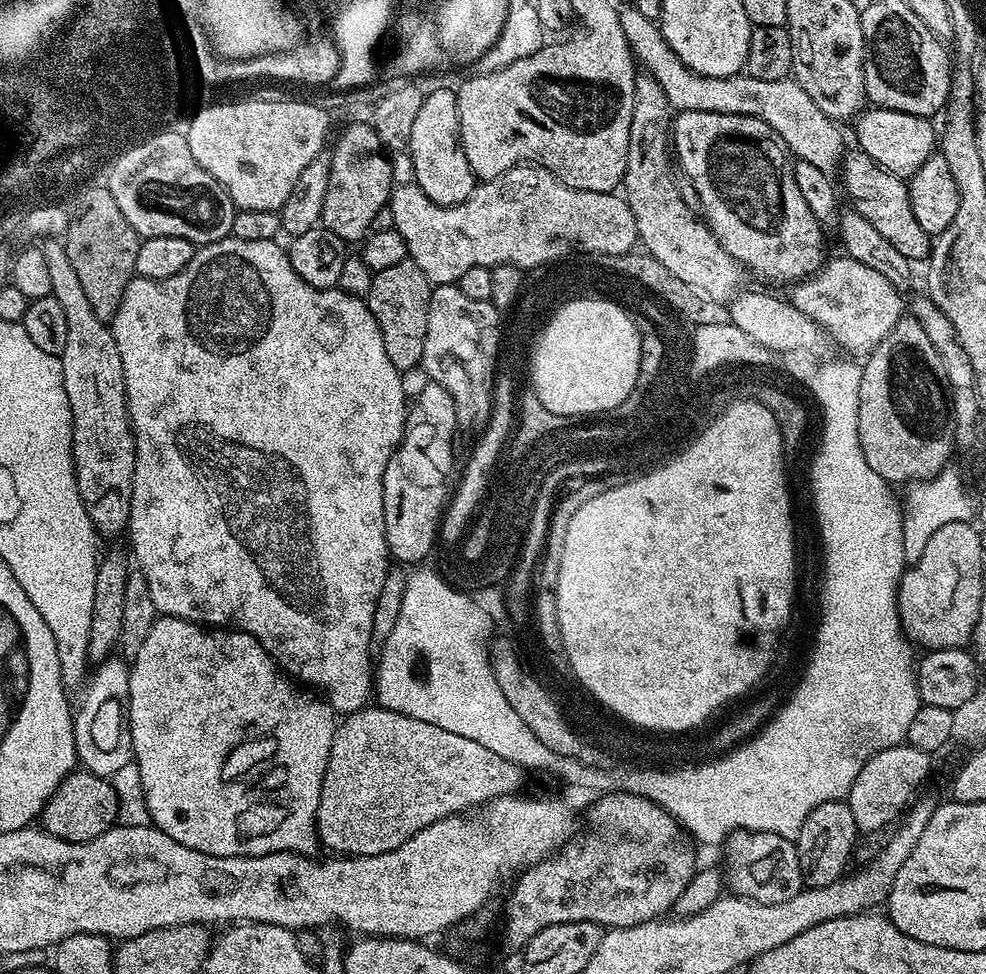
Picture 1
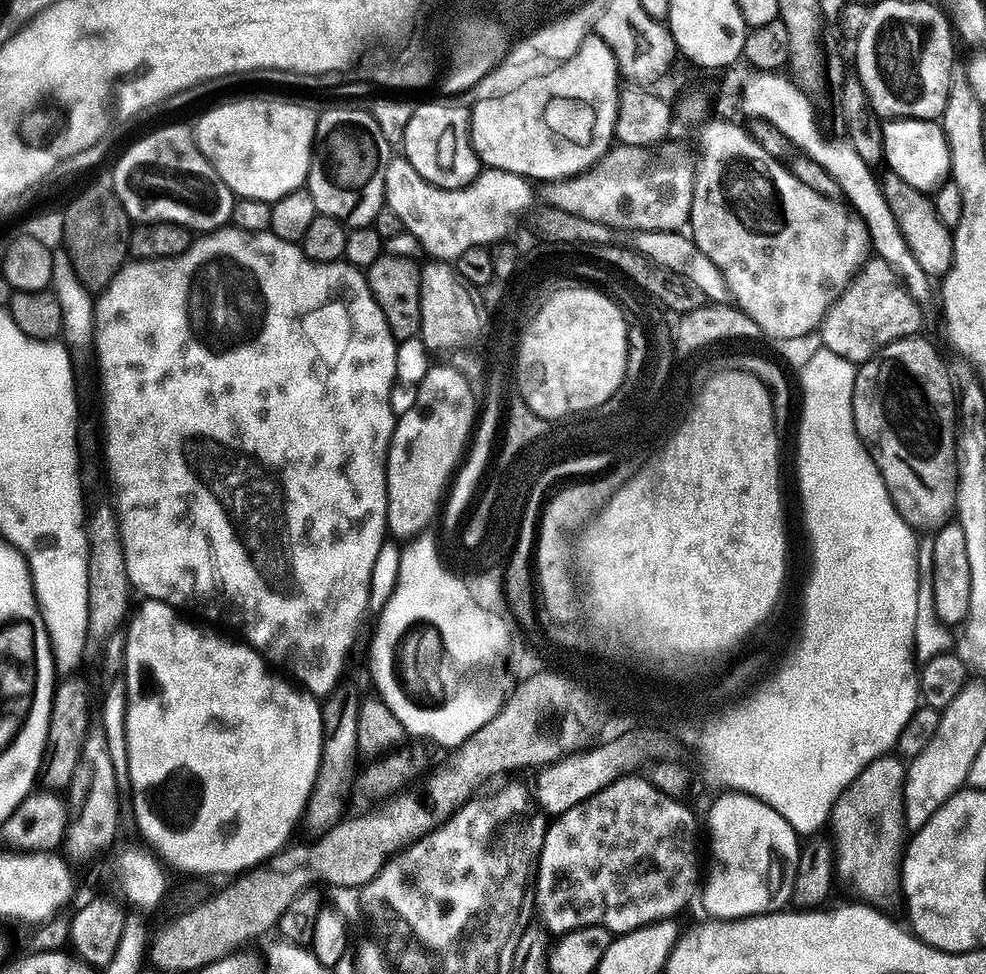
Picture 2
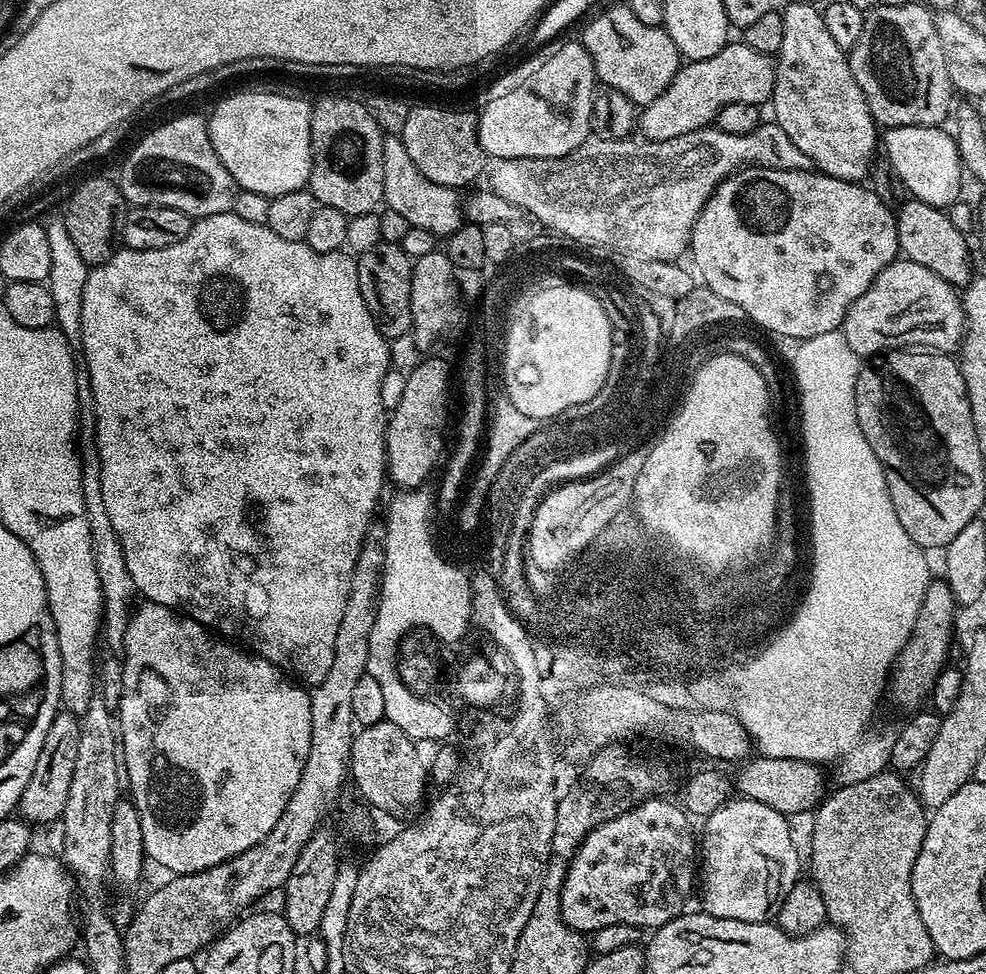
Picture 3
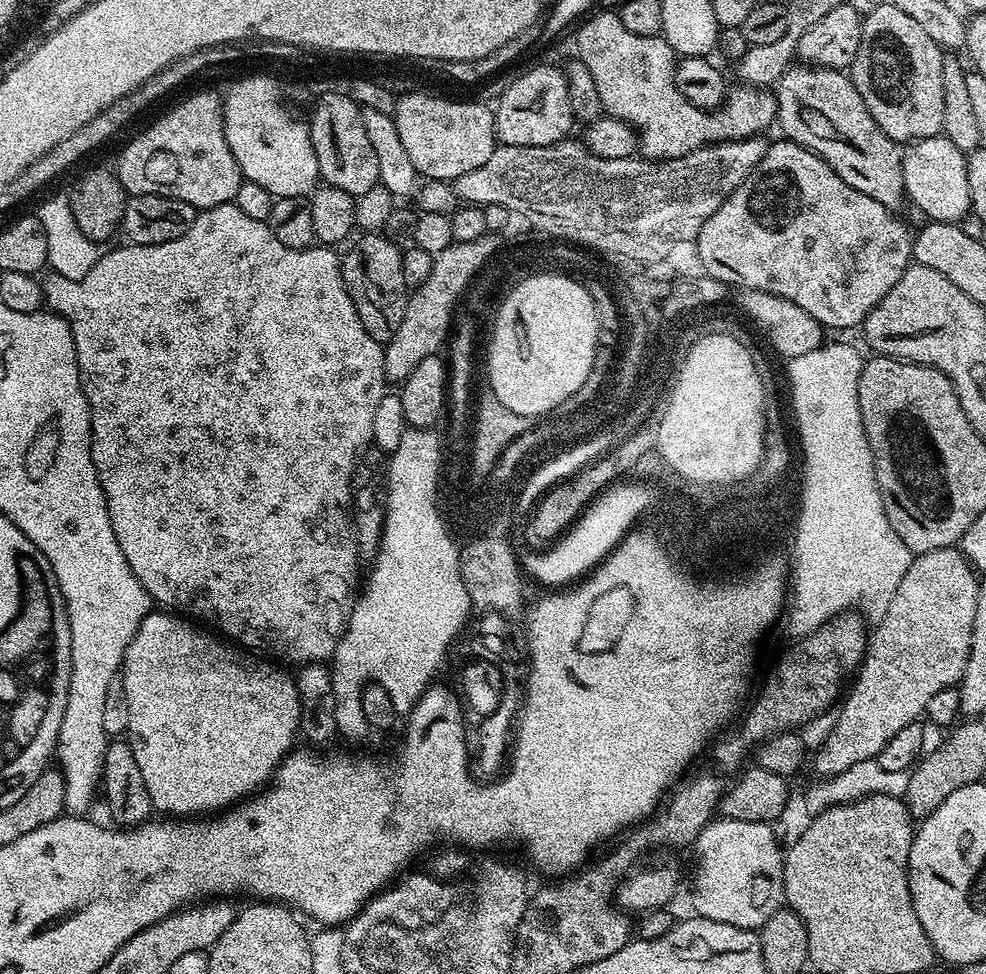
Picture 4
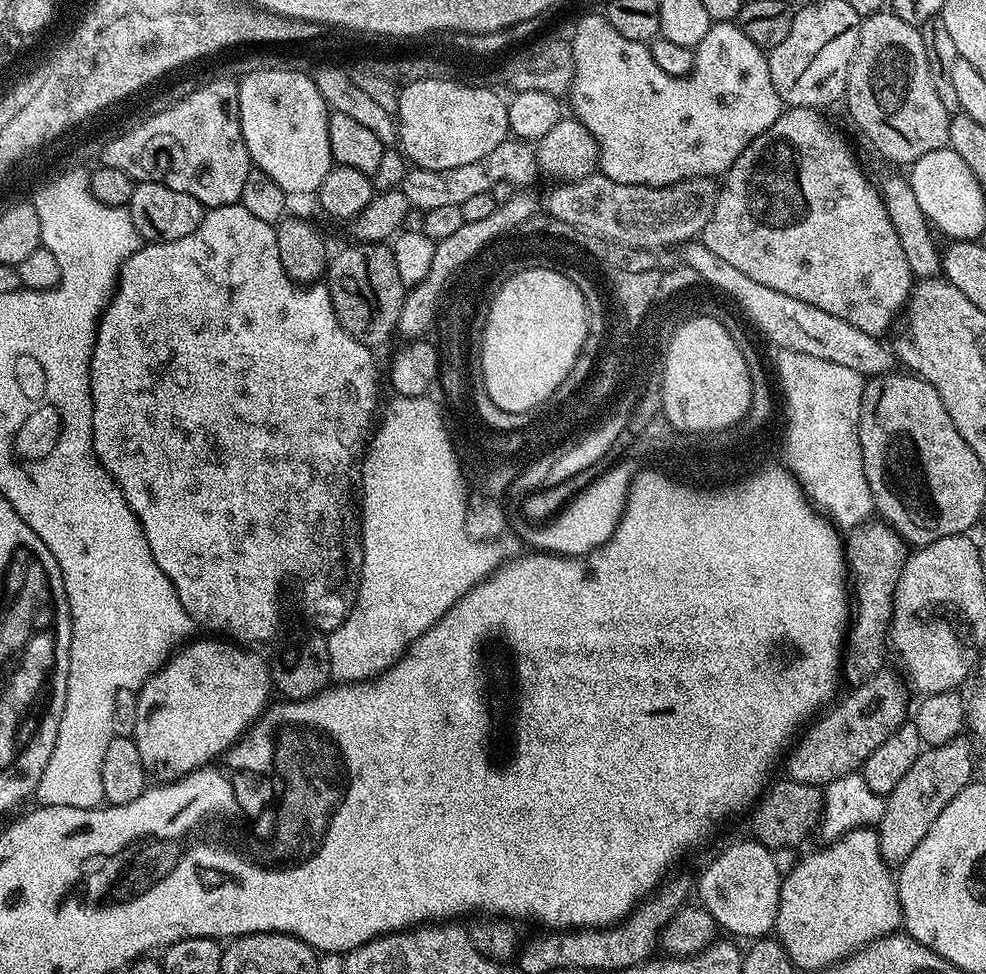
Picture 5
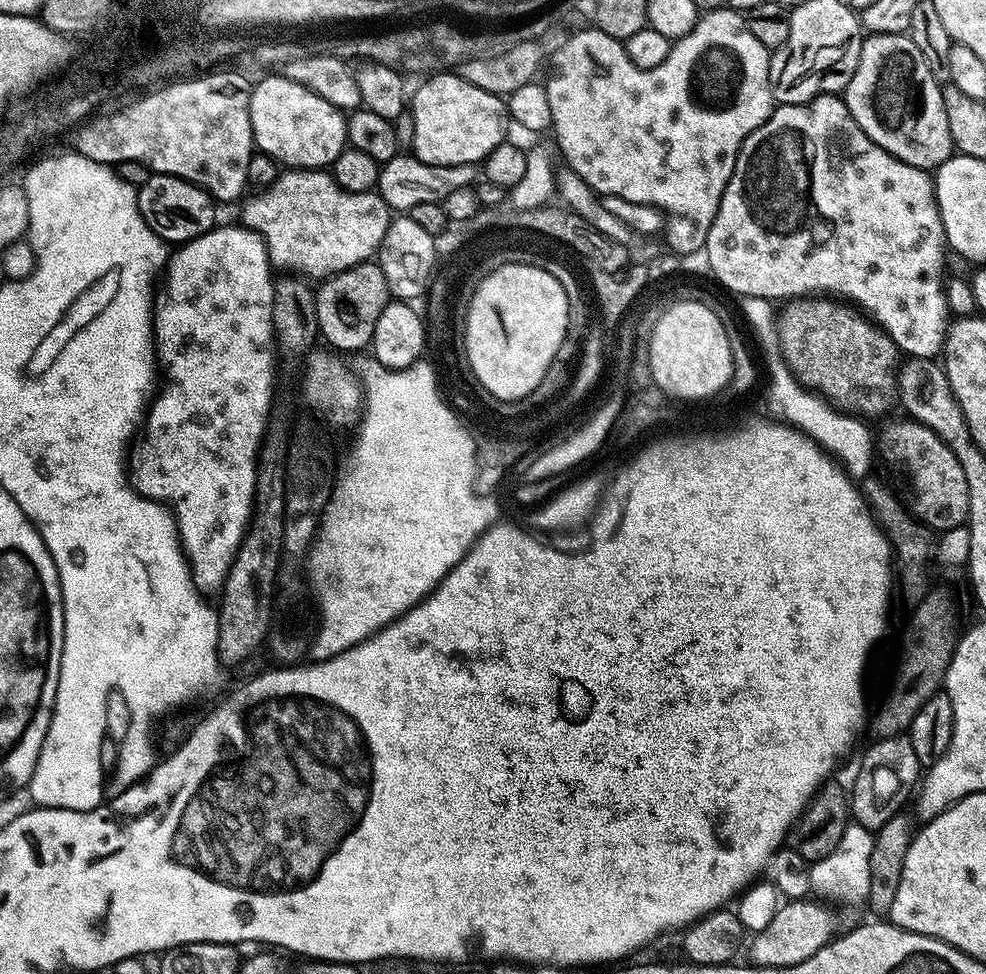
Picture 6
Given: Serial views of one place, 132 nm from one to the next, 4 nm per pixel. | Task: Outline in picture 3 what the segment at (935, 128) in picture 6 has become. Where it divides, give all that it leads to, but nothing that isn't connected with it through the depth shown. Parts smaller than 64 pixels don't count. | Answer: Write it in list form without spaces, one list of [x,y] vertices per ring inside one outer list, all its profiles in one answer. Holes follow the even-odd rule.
[[[882,2],[877,8],[868,9],[861,37],[848,56],[848,65],[877,125],[884,128],[934,128],[943,125],[944,119],[949,119],[954,108],[954,89],[935,20],[935,15],[923,3]]]

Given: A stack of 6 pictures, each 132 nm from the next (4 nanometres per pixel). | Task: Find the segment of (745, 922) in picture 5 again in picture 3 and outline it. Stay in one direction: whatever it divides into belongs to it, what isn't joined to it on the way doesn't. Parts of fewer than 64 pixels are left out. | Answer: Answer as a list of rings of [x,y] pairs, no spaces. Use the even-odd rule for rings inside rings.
[[[741,797],[730,798],[714,814],[705,817],[703,824],[704,836],[700,838],[701,909],[712,917],[760,923],[767,921],[801,875],[802,858],[792,845],[787,817],[765,803]]]

